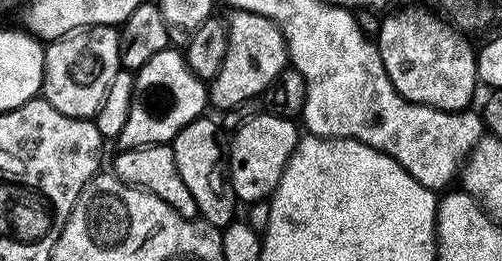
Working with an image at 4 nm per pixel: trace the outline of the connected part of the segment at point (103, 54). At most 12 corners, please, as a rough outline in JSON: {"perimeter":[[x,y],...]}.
{"perimeter":[[115,26],[45,46],[41,96],[60,115],[97,118],[123,72]]}

